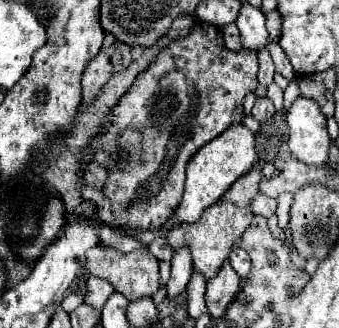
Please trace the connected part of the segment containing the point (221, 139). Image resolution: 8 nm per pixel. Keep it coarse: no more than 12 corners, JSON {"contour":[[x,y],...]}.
{"contour":[[233,125],[187,165],[175,215],[195,223],[257,163],[255,135]]}

